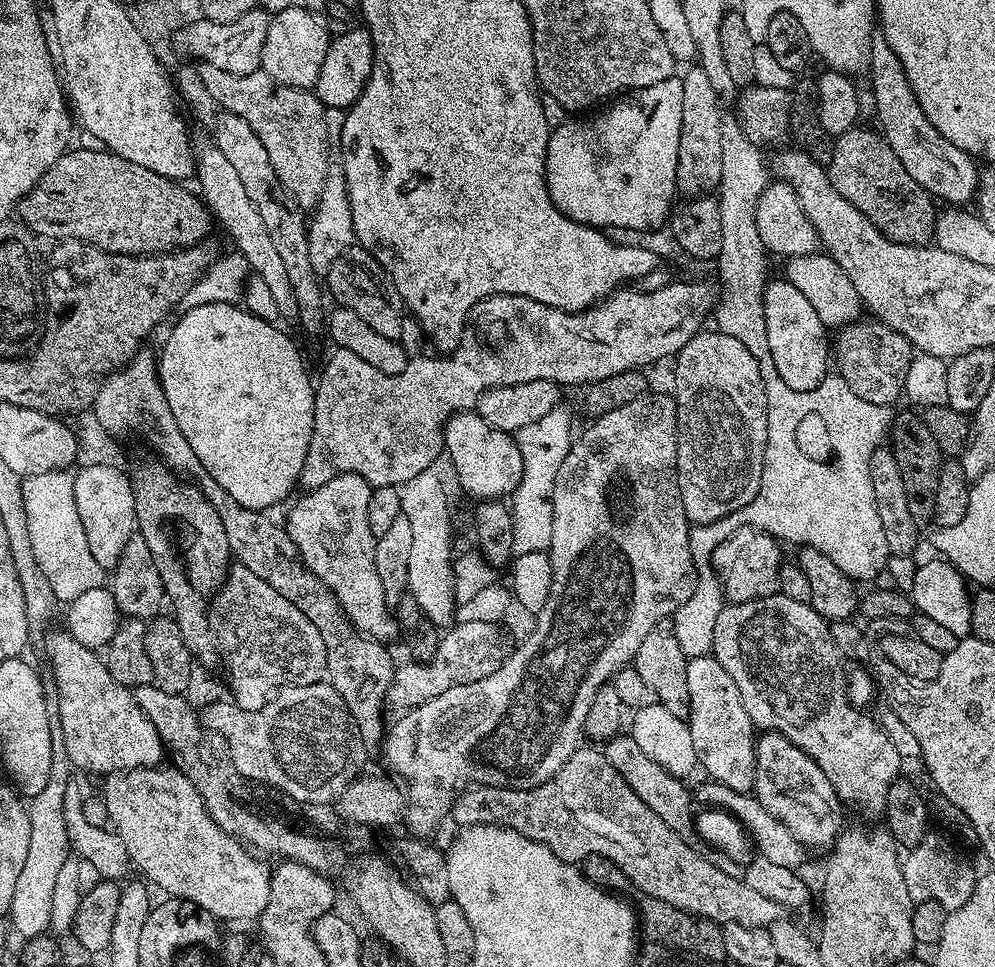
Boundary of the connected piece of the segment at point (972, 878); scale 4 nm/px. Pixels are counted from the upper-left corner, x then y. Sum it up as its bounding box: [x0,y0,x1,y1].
[902,834,978,913]

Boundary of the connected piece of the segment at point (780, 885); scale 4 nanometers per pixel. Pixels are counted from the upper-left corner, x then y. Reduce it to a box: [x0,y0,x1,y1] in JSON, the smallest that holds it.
[603,734,810,910]

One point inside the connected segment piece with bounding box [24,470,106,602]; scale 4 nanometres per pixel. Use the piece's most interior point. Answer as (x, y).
(59, 543)

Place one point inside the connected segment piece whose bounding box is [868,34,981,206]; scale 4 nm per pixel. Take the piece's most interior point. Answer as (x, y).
(949, 174)

